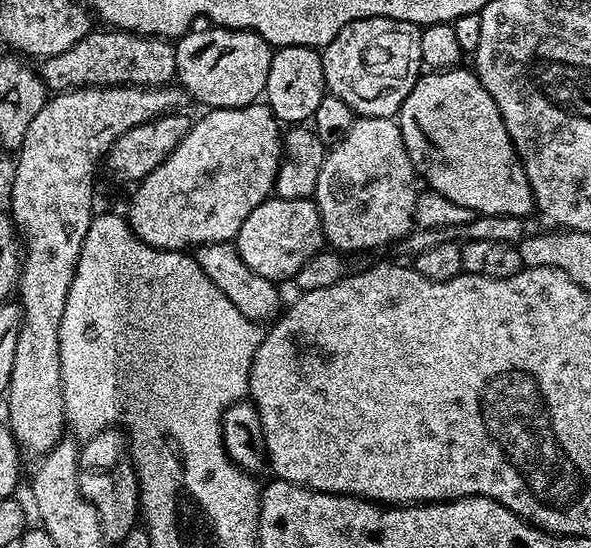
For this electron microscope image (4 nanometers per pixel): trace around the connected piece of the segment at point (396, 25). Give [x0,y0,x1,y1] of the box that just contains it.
[320,17,423,118]

